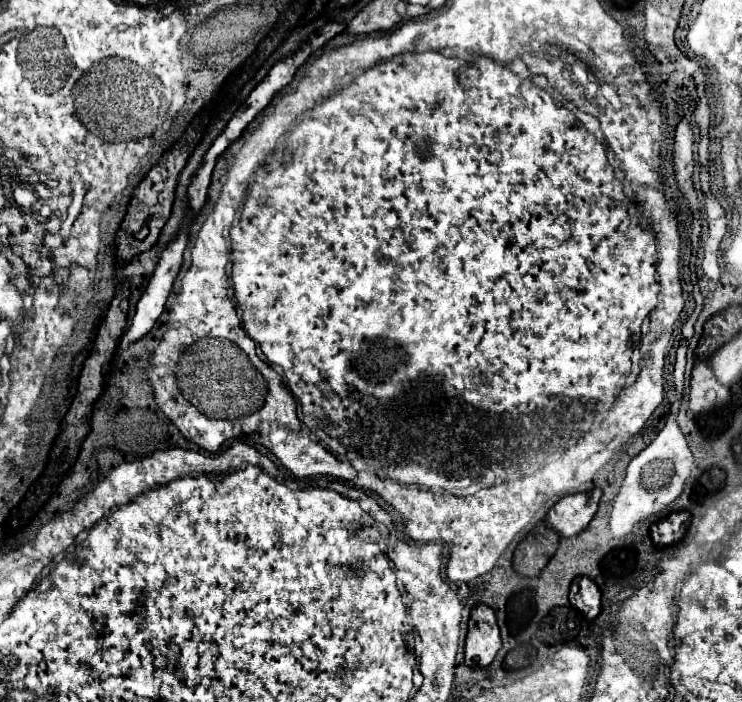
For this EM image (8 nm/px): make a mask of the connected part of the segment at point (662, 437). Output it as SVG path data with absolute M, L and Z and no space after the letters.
M680 396L672 404L666 426L658 432L656 440L648 448L644 448L636 458L632 458L632 462L628 464L626 478L622 482L618 496L614 498L612 514L610 514L610 534L614 538L630 536L642 520L670 508L684 490L684 482L690 476L694 458L692 458L692 452L686 444L684 434L680 432L676 420L674 420L678 406L680 406Z

